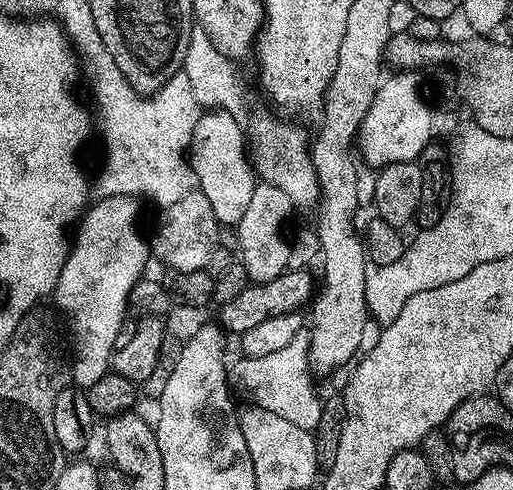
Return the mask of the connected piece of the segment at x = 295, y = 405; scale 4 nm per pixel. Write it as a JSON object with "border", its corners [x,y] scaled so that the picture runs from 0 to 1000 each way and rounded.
{"border":[[[587,669],[579,676],[571,700],[548,708],[548,716],[532,716],[532,724],[474,724],[468,727],[468,737],[450,737],[448,792],[460,804],[466,800],[481,816],[483,829],[499,827],[517,839],[532,839],[532,847],[542,847],[546,855],[563,855],[563,863],[579,863],[579,871],[612,880],[618,863],[626,863],[632,812],[622,810],[614,796],[616,771],[608,763],[602,733],[604,698],[604,678]]]}

